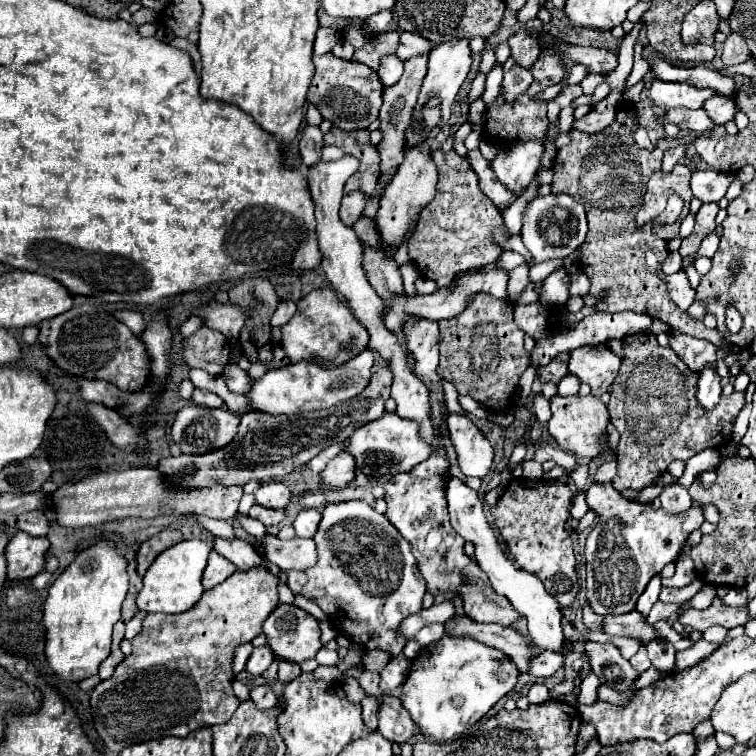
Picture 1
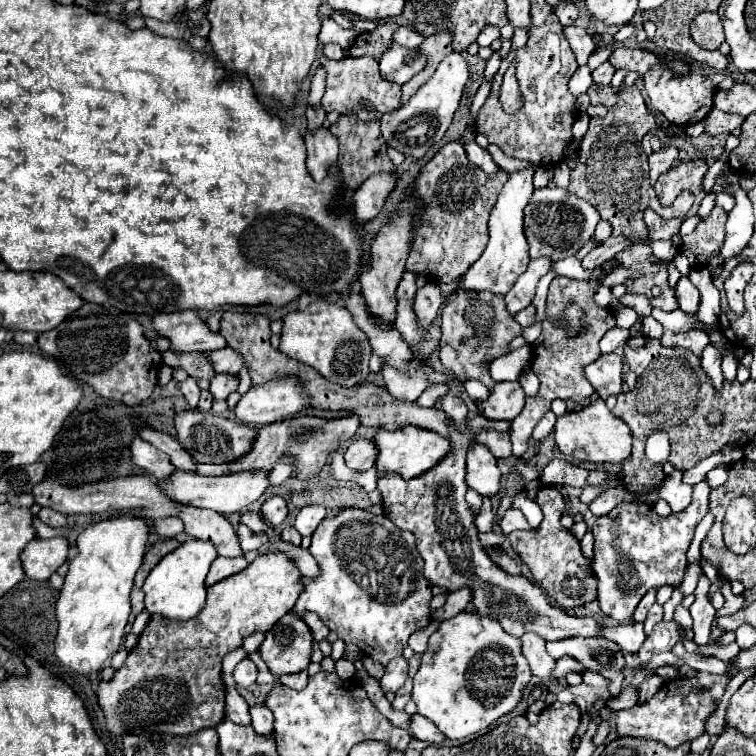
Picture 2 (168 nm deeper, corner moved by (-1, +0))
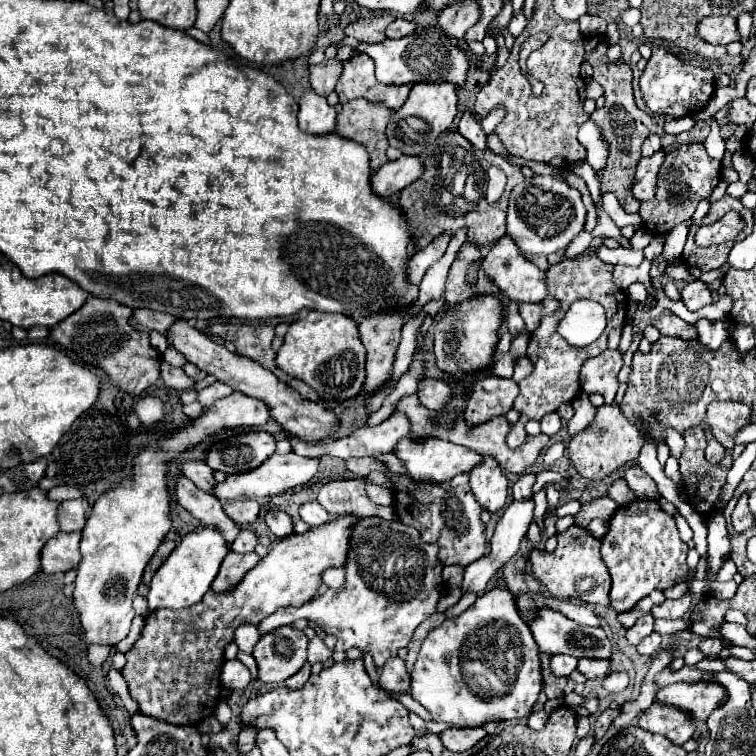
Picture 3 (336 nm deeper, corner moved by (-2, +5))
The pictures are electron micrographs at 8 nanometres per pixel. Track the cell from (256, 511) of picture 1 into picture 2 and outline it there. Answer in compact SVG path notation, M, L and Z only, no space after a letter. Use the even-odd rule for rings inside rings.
M251 511L241 513L241 519L239 519L239 521L241 521L241 523L245 523L247 527L251 527L253 531L263 531L263 529L267 527L265 519L263 519L259 513L251 513Z

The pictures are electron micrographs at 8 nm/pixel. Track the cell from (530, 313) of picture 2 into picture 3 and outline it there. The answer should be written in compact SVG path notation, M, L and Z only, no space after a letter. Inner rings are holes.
M546 296L542 302L524 302L524 304L520 306L520 316L524 318L526 330L532 332L534 328L538 328L542 316L554 312L556 308L558 308L558 302L556 302L552 296Z

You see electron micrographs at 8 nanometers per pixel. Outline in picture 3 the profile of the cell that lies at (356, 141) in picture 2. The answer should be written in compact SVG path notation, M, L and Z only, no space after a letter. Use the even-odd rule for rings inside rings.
M350 100L342 106L336 122L336 134L354 142L360 142L370 154L372 172L388 162L386 148L388 138L384 134L390 120L390 110L384 104L374 104L368 100Z

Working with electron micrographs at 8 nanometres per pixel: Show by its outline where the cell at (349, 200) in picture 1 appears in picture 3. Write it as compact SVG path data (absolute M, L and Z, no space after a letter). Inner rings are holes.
M402 156L394 162L384 164L372 174L372 190L380 198L388 200L410 182L414 182L422 174L422 162L414 156Z

